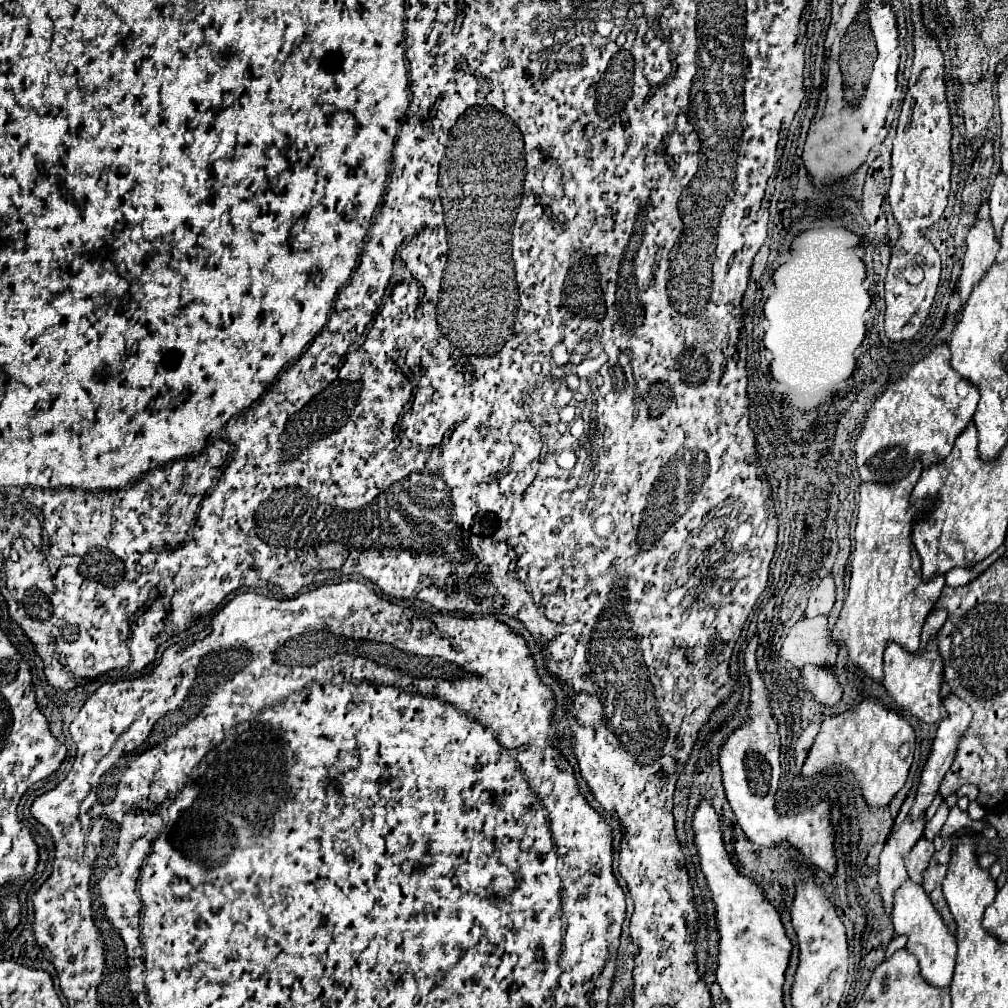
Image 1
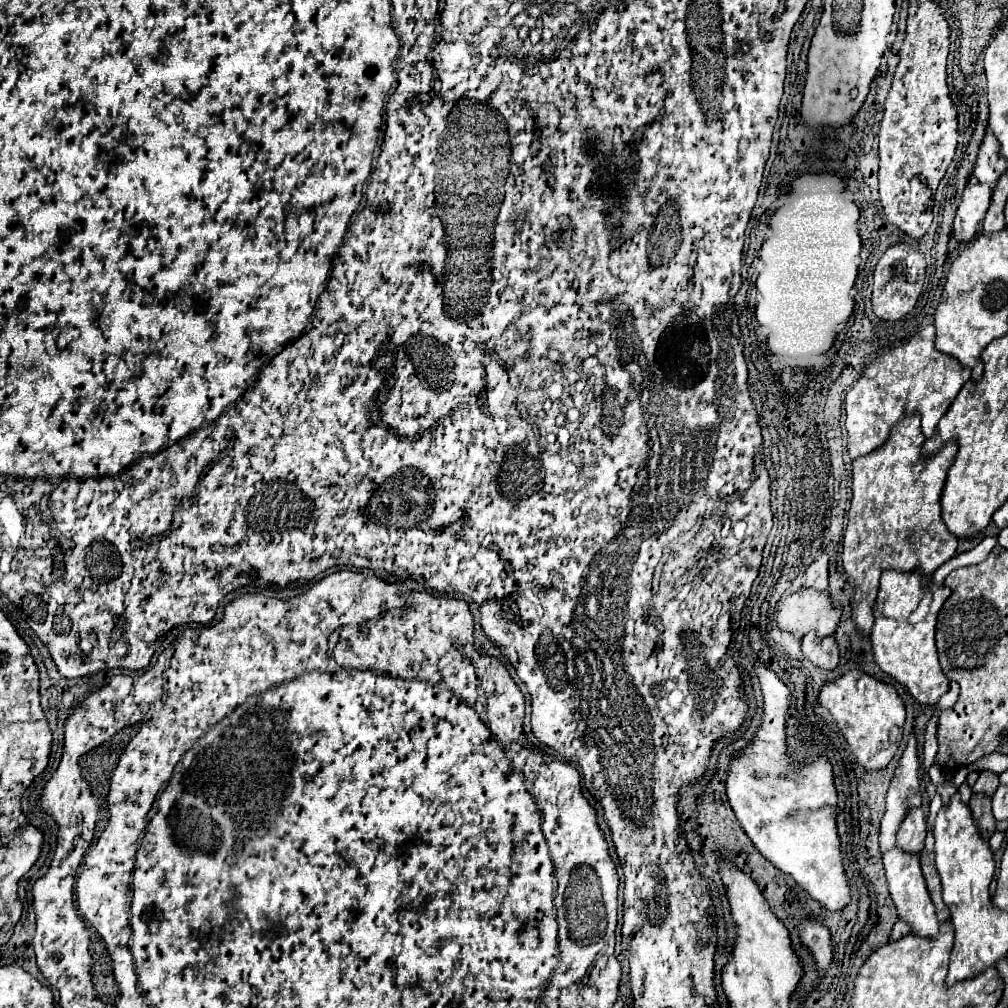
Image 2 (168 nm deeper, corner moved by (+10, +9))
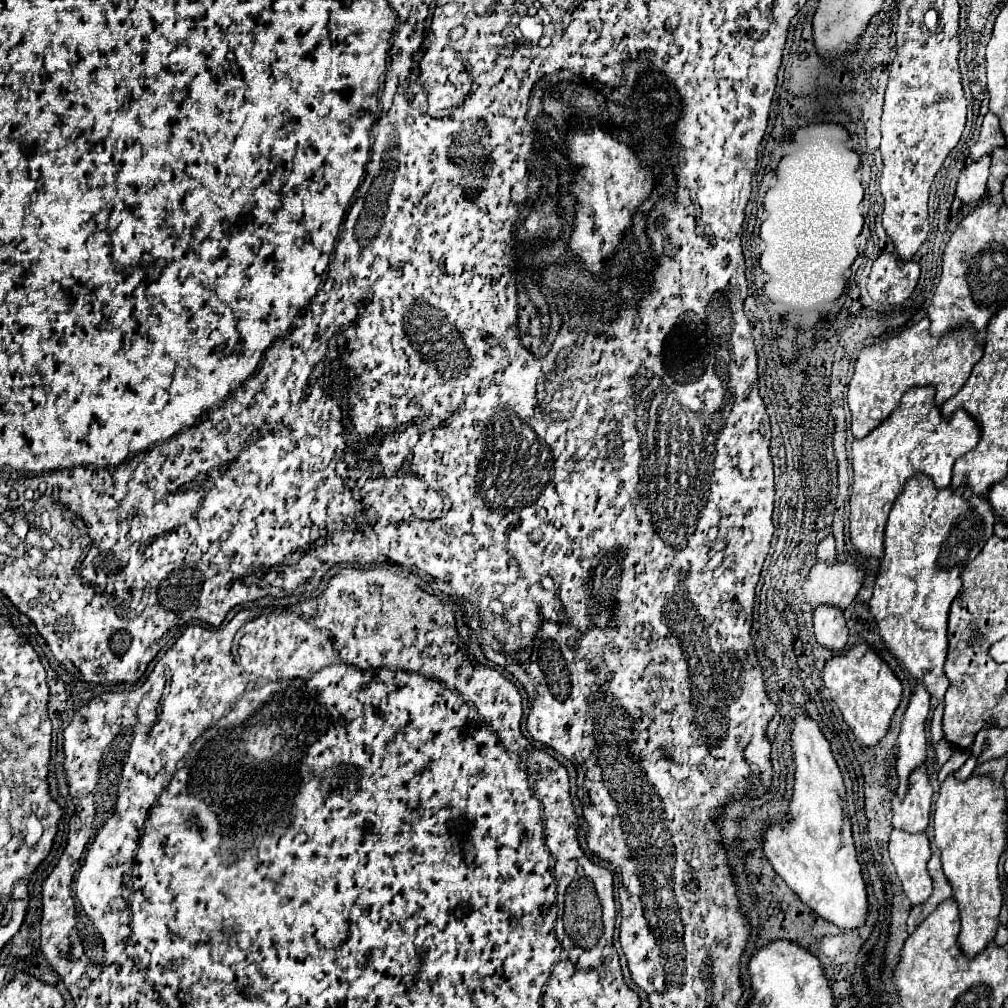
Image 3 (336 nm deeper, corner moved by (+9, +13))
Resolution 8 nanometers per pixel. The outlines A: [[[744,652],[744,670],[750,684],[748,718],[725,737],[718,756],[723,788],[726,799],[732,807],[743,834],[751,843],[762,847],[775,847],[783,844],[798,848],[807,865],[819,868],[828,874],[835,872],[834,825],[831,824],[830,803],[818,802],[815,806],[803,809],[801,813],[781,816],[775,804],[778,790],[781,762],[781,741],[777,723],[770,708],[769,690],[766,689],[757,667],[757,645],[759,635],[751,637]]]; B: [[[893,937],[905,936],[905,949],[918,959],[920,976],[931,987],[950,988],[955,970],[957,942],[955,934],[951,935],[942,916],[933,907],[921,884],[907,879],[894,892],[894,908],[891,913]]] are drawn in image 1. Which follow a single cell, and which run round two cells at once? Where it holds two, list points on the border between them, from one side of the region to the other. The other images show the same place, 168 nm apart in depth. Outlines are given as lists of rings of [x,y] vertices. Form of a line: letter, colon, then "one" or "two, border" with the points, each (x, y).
A: one
B: one

